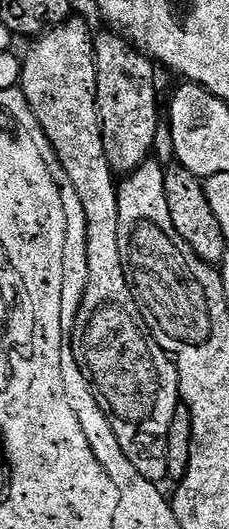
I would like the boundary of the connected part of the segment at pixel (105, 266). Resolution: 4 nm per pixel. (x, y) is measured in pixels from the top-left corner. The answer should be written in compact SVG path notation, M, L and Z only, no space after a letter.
M72 18L63 24L57 25L56 28L48 28L32 44L35 45L28 50L27 56L24 55L22 57L23 78L21 90L37 118L37 122L41 126L41 130L45 130L45 138L49 138L49 142L53 146L53 150L57 154L65 174L69 174L69 182L73 182L73 190L77 190L77 198L81 198L81 210L85 210L85 226L87 227L87 285L85 286L85 294L79 307L79 313L75 319L75 331L71 338L71 349L75 351L75 360L78 362L79 367L83 369L83 375L87 378L91 393L95 395L97 406L101 406L101 410L105 414L105 418L109 422L117 442L121 446L123 456L129 458L129 462L135 467L137 474L141 474L141 478L145 478L154 484L162 485L167 480L167 439L169 438L169 426L173 422L173 410L177 410L177 406L181 402L179 375L175 369L174 359L168 356L167 352L155 341L155 335L151 332L148 317L145 315L139 301L136 300L135 293L131 291L131 285L128 284L127 275L125 274L125 266L121 262L121 250L117 246L117 226L119 225L117 222L117 198L119 197L119 189L117 187L116 173L112 172L109 166L109 158L105 158L103 131L99 125L99 107L95 101L95 95L97 94L97 70L95 69L93 32L87 29L85 21Z

